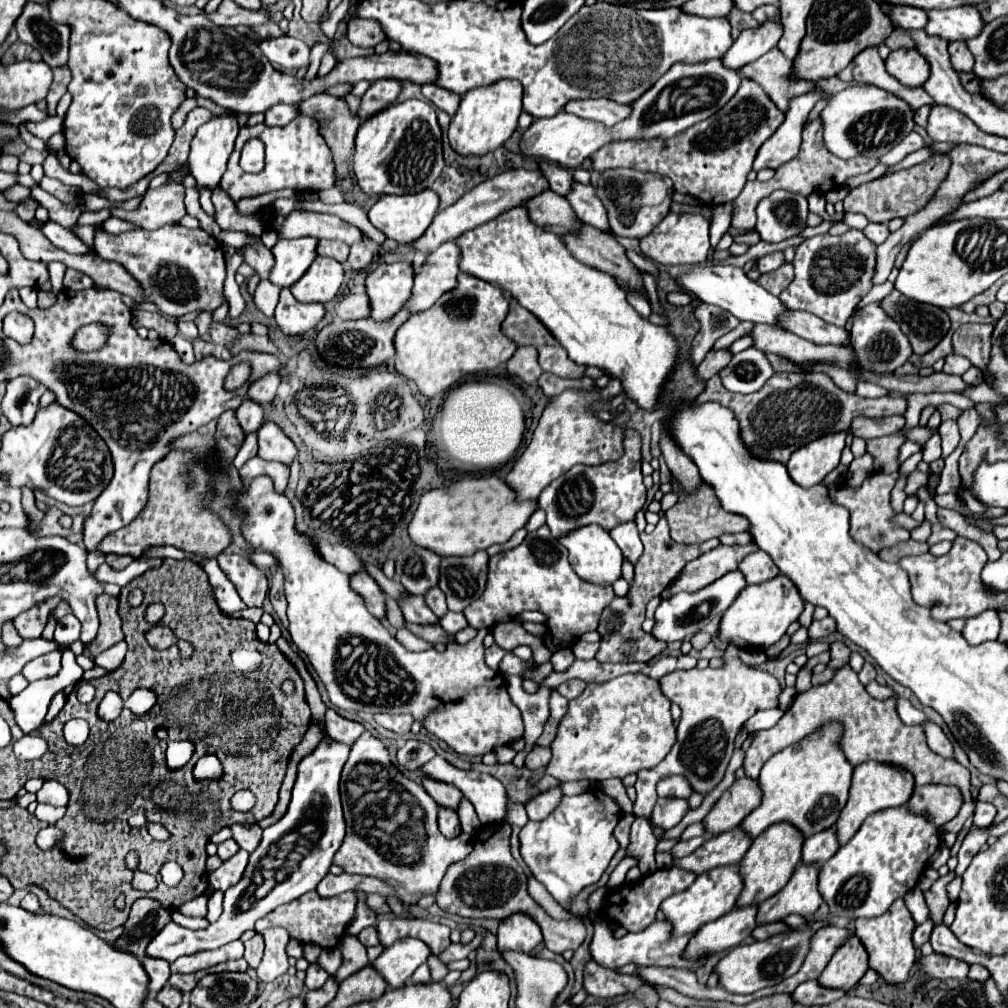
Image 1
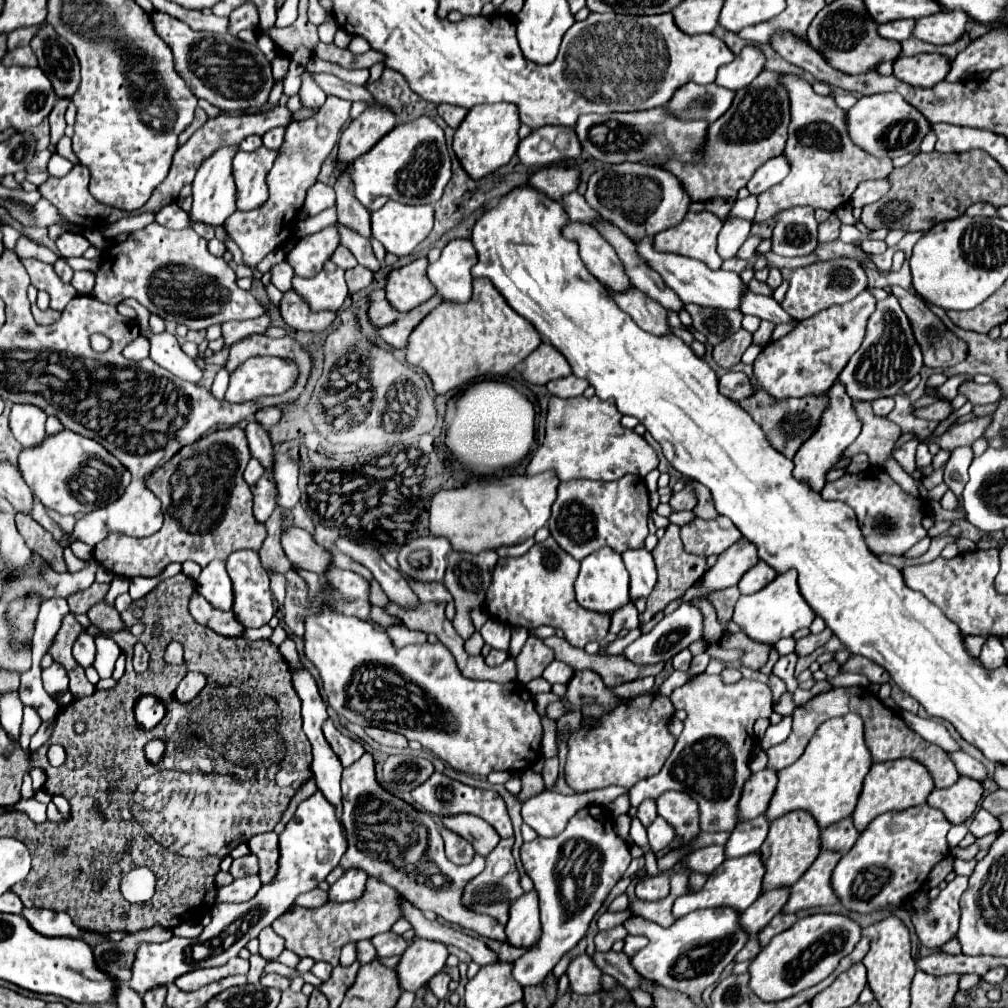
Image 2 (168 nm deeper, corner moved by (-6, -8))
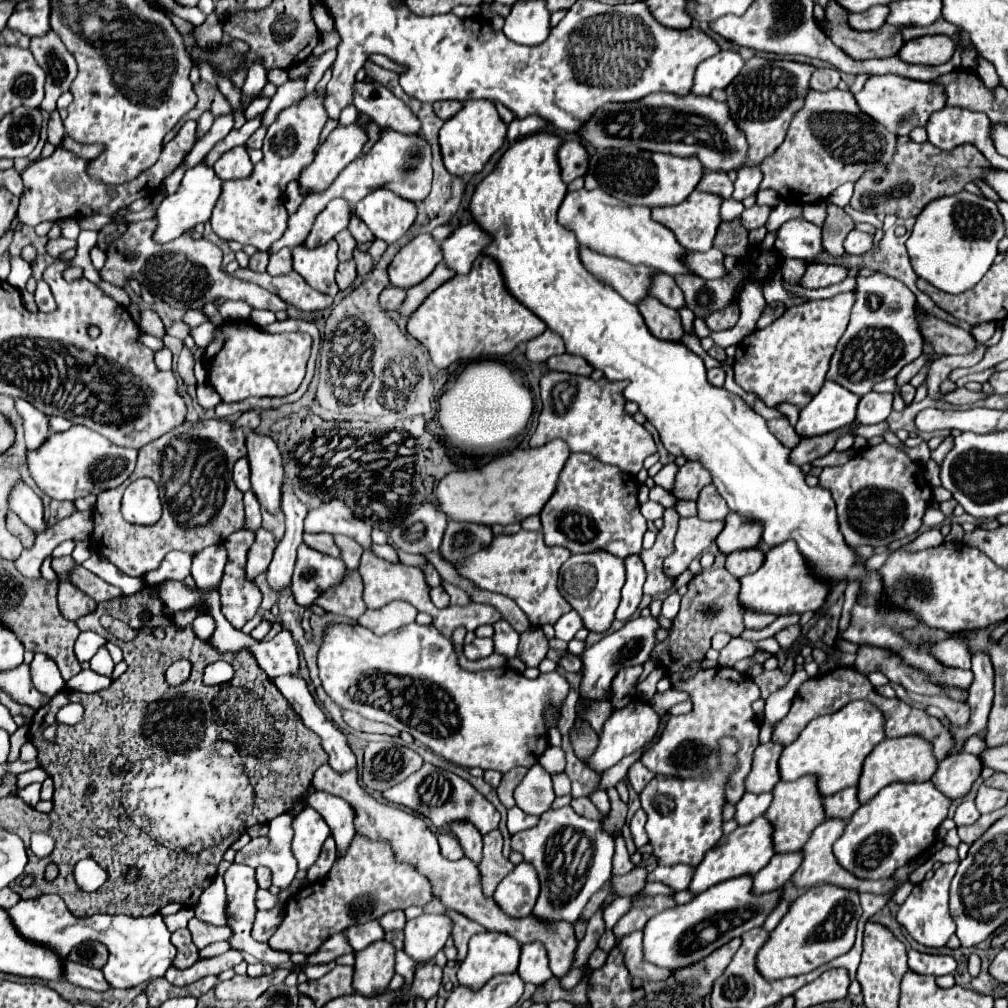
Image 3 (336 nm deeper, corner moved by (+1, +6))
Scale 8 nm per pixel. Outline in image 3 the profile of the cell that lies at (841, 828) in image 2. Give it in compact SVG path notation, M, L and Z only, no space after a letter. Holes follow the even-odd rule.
M844 788L824 800L824 812L826 818L838 818L838 820L850 820L850 816L858 810L858 798L856 788Z

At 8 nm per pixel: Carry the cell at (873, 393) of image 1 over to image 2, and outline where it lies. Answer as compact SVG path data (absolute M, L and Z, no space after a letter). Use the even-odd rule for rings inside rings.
M879 398L879 400L875 400L871 406L873 406L873 412L875 412L877 416L887 416L887 414L893 410L895 400L893 400L893 398Z

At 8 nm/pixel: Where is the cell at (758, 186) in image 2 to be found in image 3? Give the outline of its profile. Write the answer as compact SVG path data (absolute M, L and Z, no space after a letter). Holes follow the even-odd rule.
M758 166L740 168L738 170L738 178L734 182L734 194L732 194L732 198L742 200L746 196L752 196L756 192L760 182L762 182L762 172L760 172Z

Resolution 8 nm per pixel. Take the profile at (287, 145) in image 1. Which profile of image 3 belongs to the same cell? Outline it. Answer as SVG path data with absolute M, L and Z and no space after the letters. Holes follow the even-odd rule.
M236 146L224 152L224 156L220 156L220 160L214 164L214 170L222 180L246 178L248 174L252 174L252 168L254 164L250 162L250 156L244 146Z

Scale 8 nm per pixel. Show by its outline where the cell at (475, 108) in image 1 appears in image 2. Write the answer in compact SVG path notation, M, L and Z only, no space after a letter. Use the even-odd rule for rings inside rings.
M507 102L499 106L475 106L469 110L467 118L461 122L461 126L455 130L453 136L453 152L457 160L461 162L463 170L473 178L479 180L497 168L505 166L511 156L517 152L519 144L519 116L515 106L507 106Z

